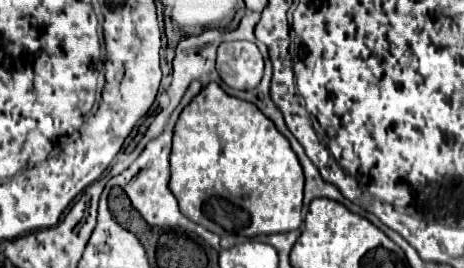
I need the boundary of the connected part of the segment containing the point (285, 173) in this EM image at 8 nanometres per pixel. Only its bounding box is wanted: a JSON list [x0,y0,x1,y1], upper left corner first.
[169,82,303,238]

